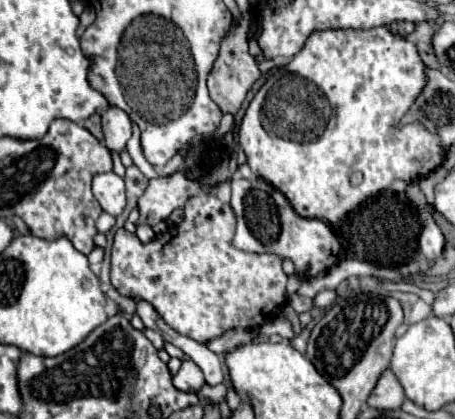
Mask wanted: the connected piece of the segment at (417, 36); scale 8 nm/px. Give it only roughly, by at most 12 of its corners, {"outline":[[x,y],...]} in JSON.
{"outline":[[421,21],[411,35],[405,37],[417,43],[419,55],[433,57],[431,21]]}

